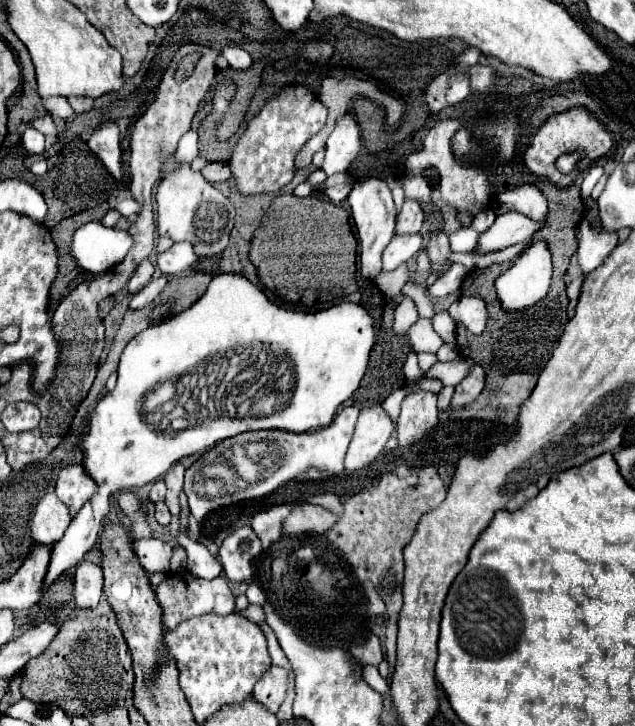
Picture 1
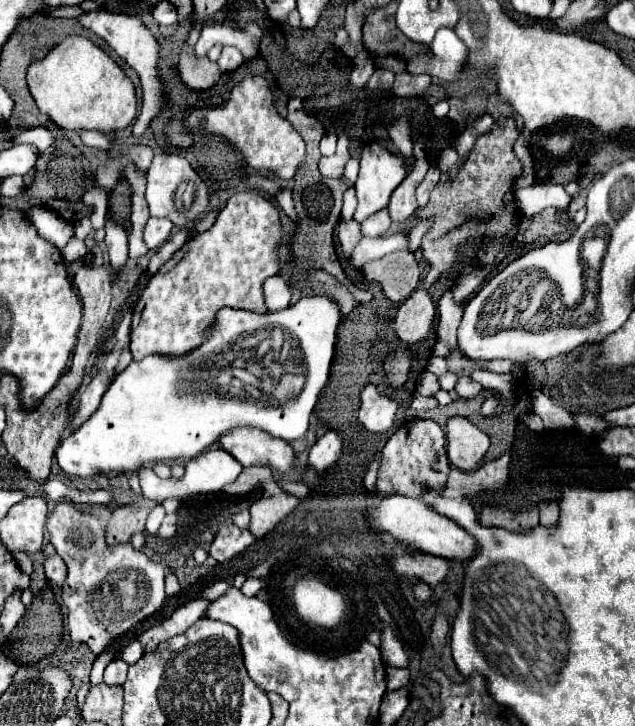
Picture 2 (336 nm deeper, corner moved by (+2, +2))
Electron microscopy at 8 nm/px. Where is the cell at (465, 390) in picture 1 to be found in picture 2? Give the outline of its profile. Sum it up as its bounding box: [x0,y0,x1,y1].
[455,376,483,398]

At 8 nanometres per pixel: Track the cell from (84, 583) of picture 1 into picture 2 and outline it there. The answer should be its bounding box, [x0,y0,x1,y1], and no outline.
[45,556,67,584]

